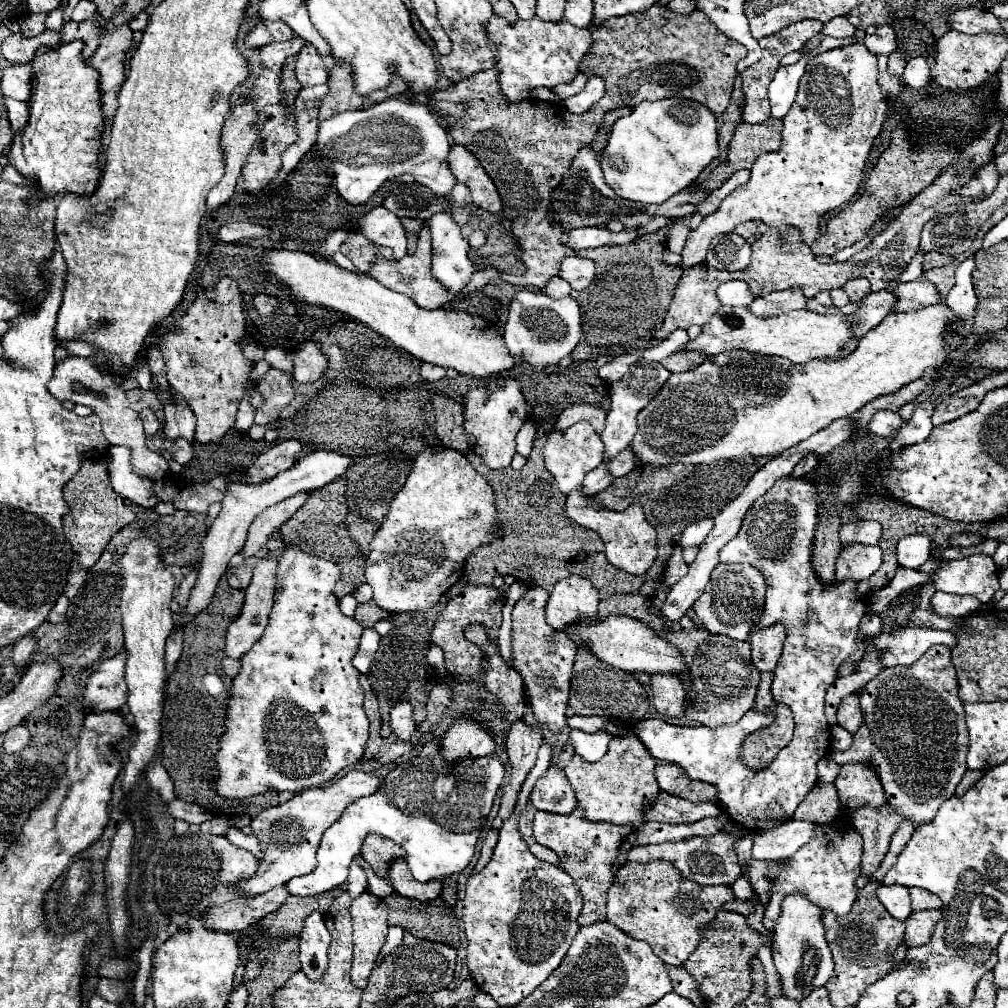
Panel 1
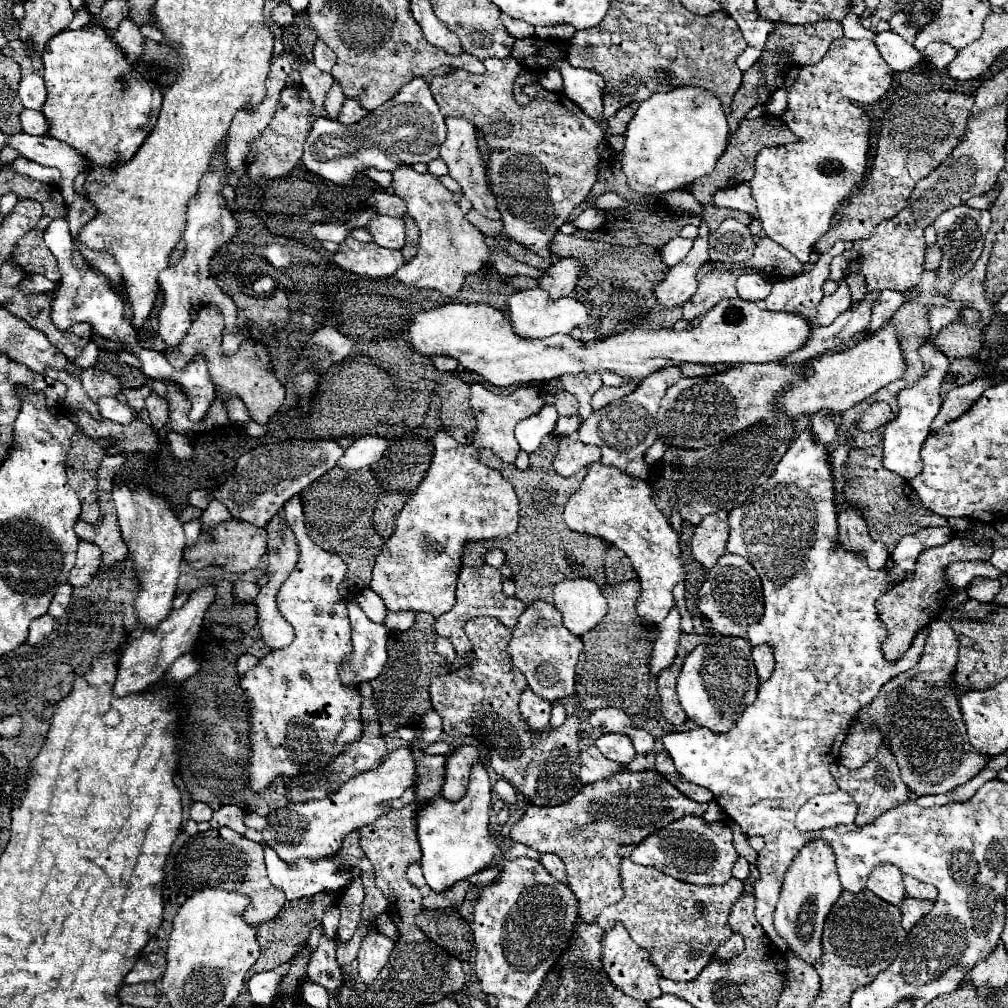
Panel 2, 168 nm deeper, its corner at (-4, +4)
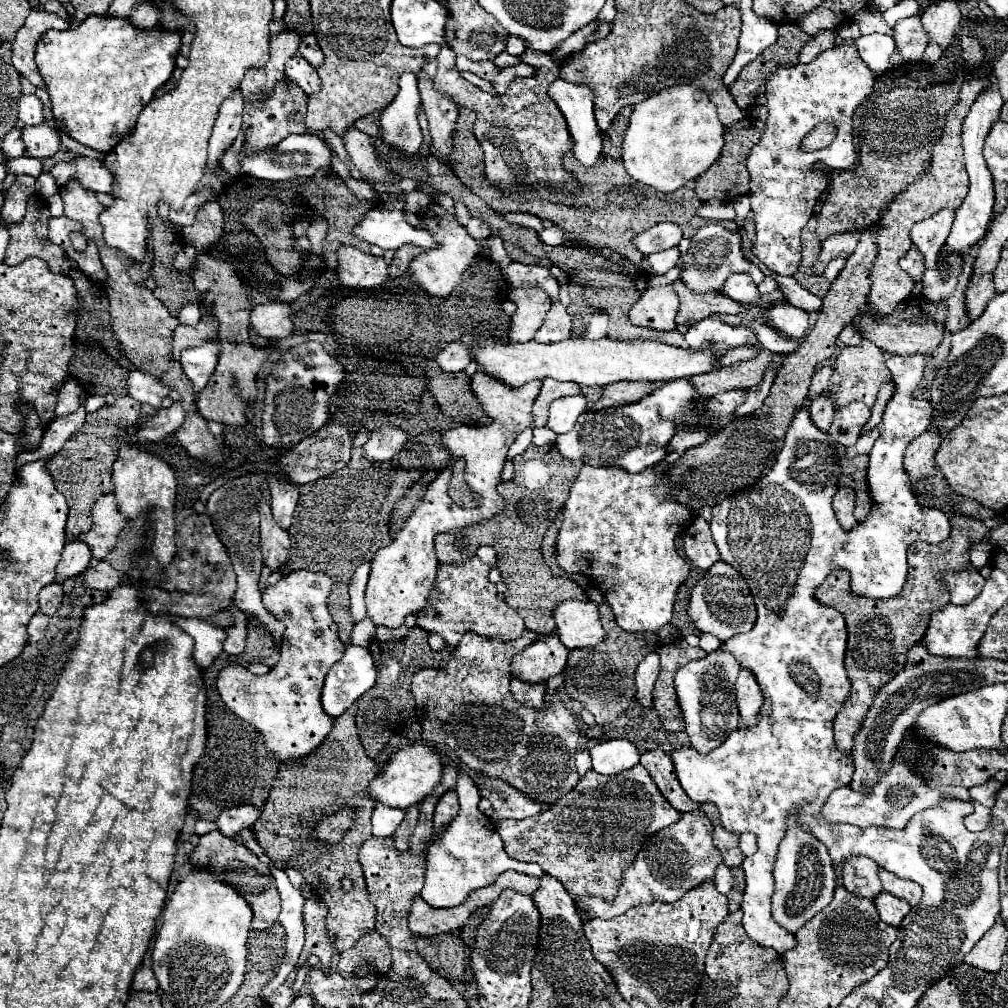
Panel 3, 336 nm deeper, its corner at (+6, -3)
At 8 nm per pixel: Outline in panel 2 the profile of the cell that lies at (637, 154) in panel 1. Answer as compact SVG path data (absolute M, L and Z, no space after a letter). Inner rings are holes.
M675 88L665 94L651 94L641 102L639 110L631 118L625 132L625 148L621 154L621 170L627 176L629 188L639 194L659 196L667 190L681 190L691 186L697 178L709 174L715 168L715 162L727 148L727 118L721 108L721 102L705 88Z

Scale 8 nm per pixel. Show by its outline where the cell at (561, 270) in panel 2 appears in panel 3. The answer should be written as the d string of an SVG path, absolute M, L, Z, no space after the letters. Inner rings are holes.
M519 287L509 293L509 299L517 305L515 315L511 317L509 341L531 341L549 311L549 295L535 287Z

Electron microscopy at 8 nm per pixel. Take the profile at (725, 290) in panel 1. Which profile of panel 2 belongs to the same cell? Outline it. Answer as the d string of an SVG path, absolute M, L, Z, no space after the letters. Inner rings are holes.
M743 274L737 278L737 294L745 300L765 300L771 292L771 284L759 274Z

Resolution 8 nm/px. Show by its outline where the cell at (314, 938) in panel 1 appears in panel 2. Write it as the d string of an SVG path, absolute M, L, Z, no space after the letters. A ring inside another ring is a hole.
M321 932L319 946L315 952L311 952L307 966L309 980L325 986L329 992L335 992L341 984L341 966L335 960L335 950L337 950L335 940Z

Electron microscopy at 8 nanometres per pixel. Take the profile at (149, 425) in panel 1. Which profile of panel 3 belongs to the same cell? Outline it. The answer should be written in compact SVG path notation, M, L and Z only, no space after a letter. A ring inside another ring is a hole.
M137 369L129 373L127 385L129 385L129 395L135 401L139 401L141 405L149 405L153 409L159 409L163 397L169 395L169 389L161 381L157 381L157 377L141 373Z

